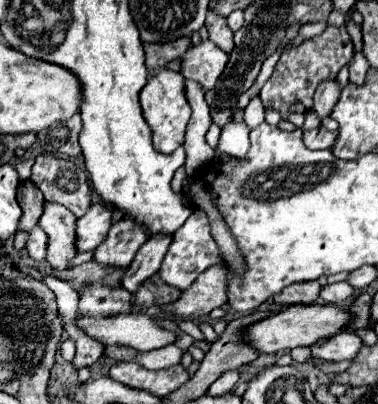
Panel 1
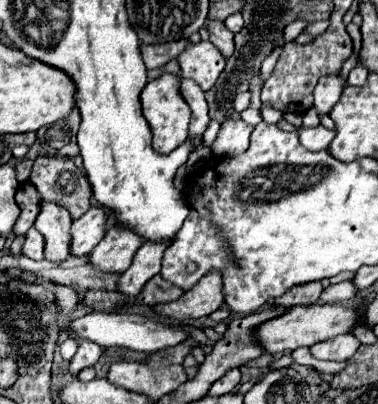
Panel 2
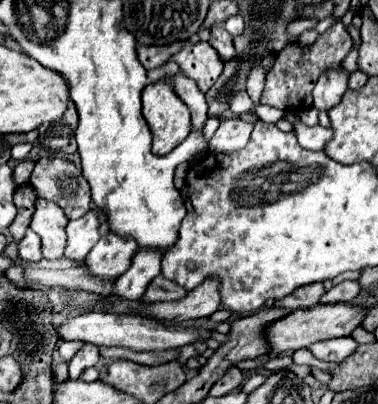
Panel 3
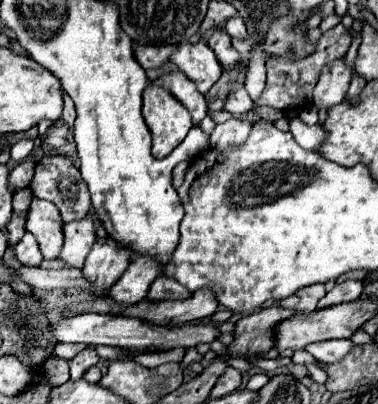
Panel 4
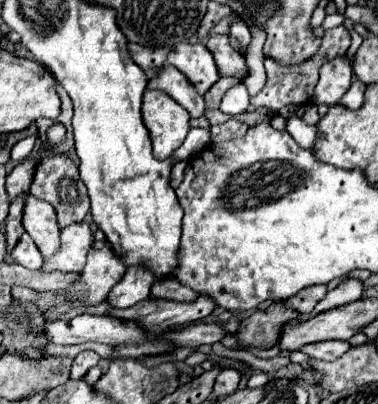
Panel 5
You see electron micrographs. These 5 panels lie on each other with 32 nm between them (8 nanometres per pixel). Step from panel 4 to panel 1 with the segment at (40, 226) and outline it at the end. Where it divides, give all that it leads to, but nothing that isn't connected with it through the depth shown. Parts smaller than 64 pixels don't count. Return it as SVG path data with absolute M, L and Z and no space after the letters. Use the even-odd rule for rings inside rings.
M46 202L44 214L40 216L38 226L48 234L48 254L46 260L60 272L70 268L76 252L76 216L68 212L62 204Z

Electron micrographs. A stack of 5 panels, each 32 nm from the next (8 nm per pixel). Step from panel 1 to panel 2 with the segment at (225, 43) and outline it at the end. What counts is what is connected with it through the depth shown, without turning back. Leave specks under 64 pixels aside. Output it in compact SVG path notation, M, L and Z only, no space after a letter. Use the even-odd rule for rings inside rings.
M208 18L208 32L210 32L210 42L224 54L224 56L232 56L234 52L234 34L228 32L228 28L224 28L224 20L210 20Z

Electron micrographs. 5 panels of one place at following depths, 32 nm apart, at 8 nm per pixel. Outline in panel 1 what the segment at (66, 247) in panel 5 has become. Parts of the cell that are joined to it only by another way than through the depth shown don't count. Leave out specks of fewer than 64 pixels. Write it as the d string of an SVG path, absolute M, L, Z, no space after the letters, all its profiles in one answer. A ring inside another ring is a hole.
M94 202L88 212L76 220L76 248L78 252L86 252L86 250L96 250L98 244L104 240L104 236L108 236L108 228L112 226L112 210L104 204L104 202Z

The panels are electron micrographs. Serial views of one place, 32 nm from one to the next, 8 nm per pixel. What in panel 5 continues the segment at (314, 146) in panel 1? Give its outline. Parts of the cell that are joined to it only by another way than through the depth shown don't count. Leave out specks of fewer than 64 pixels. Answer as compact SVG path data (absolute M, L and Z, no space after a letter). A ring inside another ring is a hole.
M298 116L288 118L288 128L286 128L286 130L288 130L290 136L292 136L302 148L306 148L306 150L312 150L314 144L316 144L316 140L318 140L316 126L308 126L308 124L304 124Z

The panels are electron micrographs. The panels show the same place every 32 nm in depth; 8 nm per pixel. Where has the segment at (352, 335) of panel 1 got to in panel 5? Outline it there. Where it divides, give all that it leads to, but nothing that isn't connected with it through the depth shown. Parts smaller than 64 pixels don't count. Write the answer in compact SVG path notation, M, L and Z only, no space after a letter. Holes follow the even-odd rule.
M326 340L320 344L308 344L302 348L302 352L306 352L308 356L316 358L316 360L324 360L324 362L334 362L338 360L344 352L348 352L350 342L344 340Z

